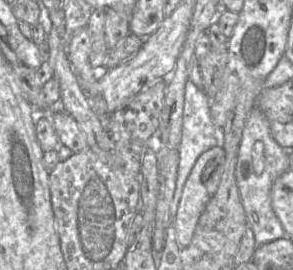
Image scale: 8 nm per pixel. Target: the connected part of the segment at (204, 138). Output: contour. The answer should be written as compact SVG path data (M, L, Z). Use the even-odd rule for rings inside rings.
M188 81L185 85L185 100L183 110L183 124L182 124L182 139L179 147L179 166L177 172L176 189L173 199L170 204L170 217L173 220L177 213L180 198L182 196L185 182L201 154L210 150L213 147L222 147L221 131L218 131L212 123L210 116L210 99L204 92L199 89L191 81Z

